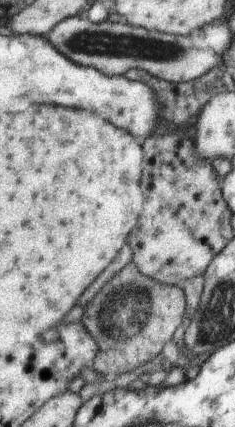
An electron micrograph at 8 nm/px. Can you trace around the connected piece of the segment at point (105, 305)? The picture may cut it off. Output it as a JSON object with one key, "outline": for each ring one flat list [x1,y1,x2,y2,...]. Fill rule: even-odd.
{"outline":[[132,260,108,282,86,306,84,326,95,338,99,351,93,368,105,380,123,373,139,373,146,359,160,354,186,316,186,299,182,286,164,285,144,276],[120,284,120,288,114,288]]}

